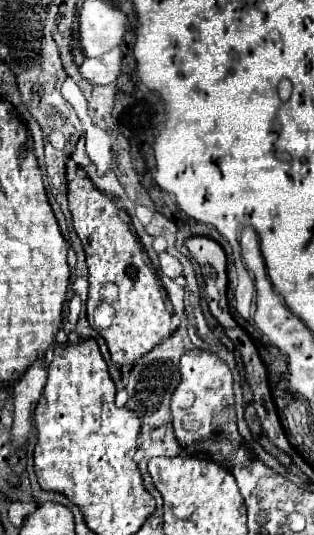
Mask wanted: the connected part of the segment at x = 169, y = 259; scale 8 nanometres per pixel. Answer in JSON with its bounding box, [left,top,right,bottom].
[160,252,182,278]

